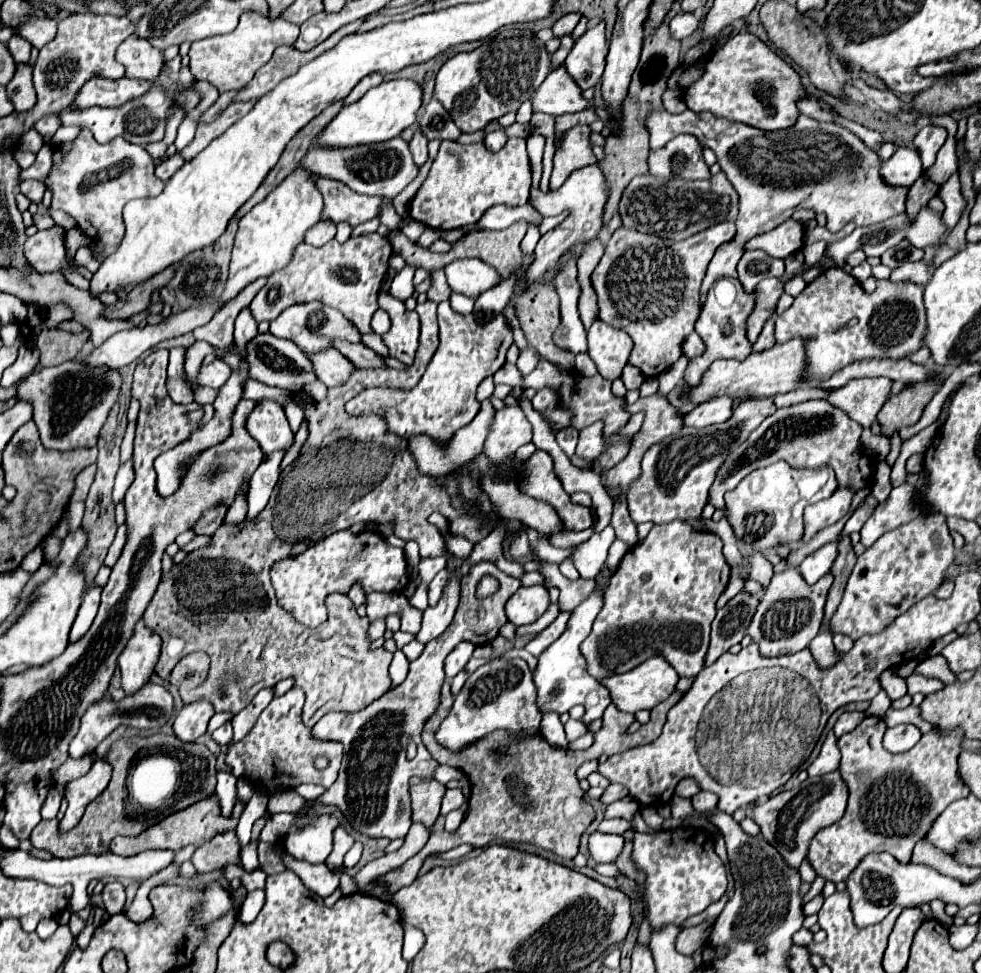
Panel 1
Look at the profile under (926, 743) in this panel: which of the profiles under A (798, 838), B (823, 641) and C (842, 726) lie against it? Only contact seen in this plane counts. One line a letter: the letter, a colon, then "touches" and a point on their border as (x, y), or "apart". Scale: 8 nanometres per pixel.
A: touches (840, 818)
B: apart
C: touches (853, 729)

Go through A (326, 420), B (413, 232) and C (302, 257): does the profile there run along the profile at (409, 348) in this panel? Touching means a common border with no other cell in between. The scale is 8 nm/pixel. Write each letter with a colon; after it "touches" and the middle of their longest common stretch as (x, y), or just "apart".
A: touches (419, 337)
B: apart
C: touches (377, 298)

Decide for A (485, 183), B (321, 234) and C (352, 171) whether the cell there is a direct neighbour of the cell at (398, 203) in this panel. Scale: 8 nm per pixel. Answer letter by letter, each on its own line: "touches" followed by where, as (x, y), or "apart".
A: touches (419, 187)
B: apart
C: touches (408, 184)

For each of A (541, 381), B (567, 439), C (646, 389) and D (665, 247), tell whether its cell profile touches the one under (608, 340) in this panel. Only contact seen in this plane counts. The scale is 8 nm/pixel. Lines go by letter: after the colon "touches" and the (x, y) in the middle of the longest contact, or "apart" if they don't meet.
A: touches (604, 376)
B: apart
C: apart
D: touches (622, 331)

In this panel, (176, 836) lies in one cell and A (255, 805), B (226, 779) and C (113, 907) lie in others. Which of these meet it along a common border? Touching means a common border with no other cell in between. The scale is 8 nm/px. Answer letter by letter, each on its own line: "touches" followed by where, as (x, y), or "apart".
A: touches (239, 817)
B: touches (221, 804)
C: apart

